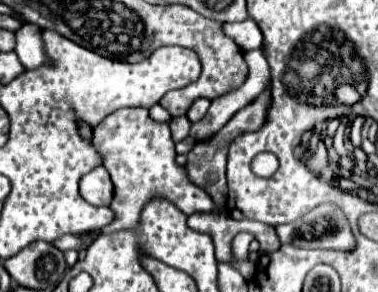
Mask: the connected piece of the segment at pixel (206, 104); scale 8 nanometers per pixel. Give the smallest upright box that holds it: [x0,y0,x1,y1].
[186,98,210,122]

